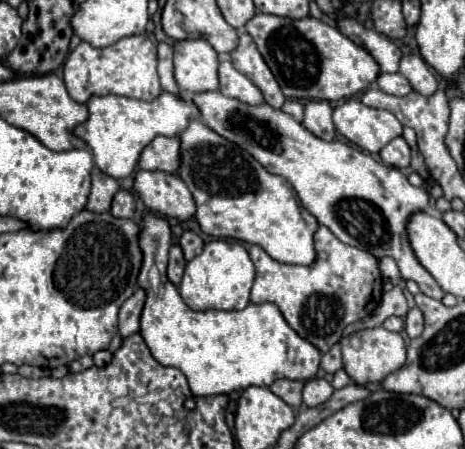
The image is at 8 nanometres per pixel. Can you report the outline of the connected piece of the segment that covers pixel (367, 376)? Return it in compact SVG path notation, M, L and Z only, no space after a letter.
M385 327L355 331L353 335L341 339L341 351L343 351L343 369L347 371L351 381L357 383L357 385L383 381L389 373L403 367L403 361L405 361L405 341L403 341L403 337L399 333L387 331Z

